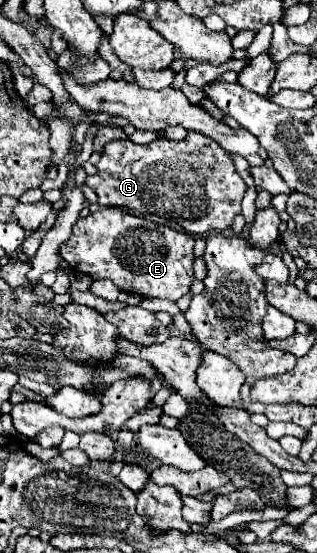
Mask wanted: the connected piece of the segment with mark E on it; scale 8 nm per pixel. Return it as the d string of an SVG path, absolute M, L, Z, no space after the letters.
M100 208L72 226L72 238L60 246L62 258L76 272L90 274L94 280L110 278L118 290L142 298L166 298L176 302L190 292L194 280L194 236L150 222L124 210Z

